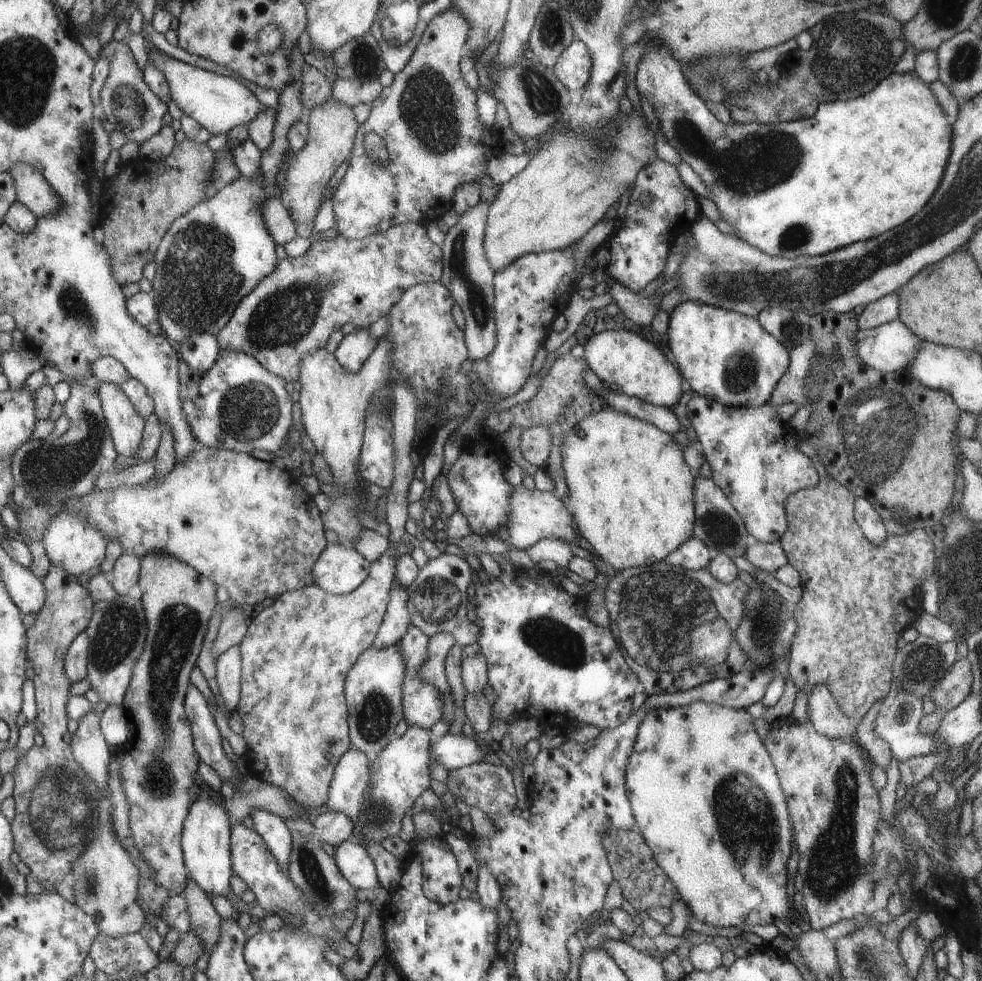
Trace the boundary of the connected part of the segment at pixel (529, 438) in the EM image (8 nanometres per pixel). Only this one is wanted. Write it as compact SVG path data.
M537 425L523 429L520 436L522 457L537 467L542 467L550 453L550 436L548 425Z

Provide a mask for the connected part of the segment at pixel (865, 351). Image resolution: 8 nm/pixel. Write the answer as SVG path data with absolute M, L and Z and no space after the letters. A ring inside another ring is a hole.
M895 317L868 330L857 330L853 350L855 350L855 356L871 368L877 369L881 373L892 373L905 370L917 352L920 340L898 317Z

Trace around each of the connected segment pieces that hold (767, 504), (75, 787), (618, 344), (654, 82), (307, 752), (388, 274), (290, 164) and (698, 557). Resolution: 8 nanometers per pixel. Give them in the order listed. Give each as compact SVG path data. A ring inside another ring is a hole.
M693 395L686 404L689 426L696 432L702 448L702 456L711 468L710 479L723 491L733 508L743 519L746 531L762 543L779 540L788 528L784 502L792 492L813 488L817 482L817 472L807 456L797 450L797 436L791 427L785 428L777 422L777 406L766 402L756 407L729 407L708 397Z
M51 565L49 574L42 580L47 589L45 606L38 612L35 624L28 628L28 660L36 670L32 678L36 685L36 701L38 715L36 727L45 738L43 748L30 748L27 754L21 754L21 760L15 768L15 800L17 800L17 816L13 820L15 832L15 850L21 854L20 860L29 866L33 876L40 882L49 882L55 886L57 882L67 881L76 866L76 860L85 854L89 841L94 838L97 826L97 812L109 808L105 801L100 805L100 790L92 781L88 772L79 764L72 747L74 735L67 730L69 716L67 716L67 702L76 690L66 671L66 659L69 647L92 622L96 602L91 598L85 586L77 582L77 576L67 572L62 566Z
M624 329L601 331L590 336L582 347L586 365L609 390L660 407L672 408L680 400L683 394L681 373L659 348L635 332Z
M649 43L644 48L644 55L641 55L633 76L634 96L643 95L643 98L651 104L662 136L676 150L681 160L689 164L707 186L710 192L708 198L714 202L722 220L737 231L739 239L761 249L761 252L769 256L792 259L798 256L822 255L860 240L872 239L911 219L927 204L939 186L950 153L952 126L949 118L942 111L941 104L934 97L932 89L925 81L915 76L914 72L892 73L877 83L871 91L849 100L823 102L810 117L804 119L778 123L736 123L733 121L722 123L716 119L716 116L713 116L704 101L692 91L688 81L684 79L680 65L665 45Z
M402 538L401 541L394 545L389 543L389 548L377 560L371 563L368 578L351 592L340 595L326 593L321 587L313 584L305 585L295 591L284 592L274 599L271 606L263 607L257 616L251 620L250 624L246 626L244 637L238 644L241 661L240 693L237 706L234 710L238 712L243 725L241 735L246 742L246 750L243 754L246 764L245 767L250 776L255 776L259 780L268 782L276 787L281 787L290 796L290 799L293 799L300 807L312 809L326 802L331 780L333 780L333 775L335 775L336 764L345 752L351 749L348 732L348 707L347 701L344 699L344 680L349 668L359 658L360 652L371 646L372 640L375 638L381 622L383 622L384 612L387 610L389 602L388 592L395 576L395 558L403 553L409 552L409 548L407 538L405 540Z
M421 222L415 223L399 223L395 226L389 227L387 230L376 232L364 236L360 239L347 239L335 232L331 237L312 241L307 250L297 257L285 257L276 264L275 270L265 275L263 279L257 283L257 286L245 295L239 303L237 303L236 310L232 312L227 323L216 332L218 338L218 345L221 349L229 349L230 351L239 351L240 353L247 353L252 356L262 367L265 367L270 373L276 374L280 377L285 377L289 382L297 381L300 372L300 360L308 352L315 349L320 349L325 346L327 336L333 330L339 330L343 324L351 322L357 329L367 328L369 324L375 322L380 316L386 316L390 309L397 304L400 296L404 294L405 290L413 287L419 283L432 283L438 281L443 272L443 253L440 251L440 245L433 244L427 238L424 224Z
M331 96L323 104L307 111L305 122L308 126L306 141L300 150L291 153L291 157L287 159L287 164L283 167L285 184L282 189L279 188L277 194L295 223L296 236L301 238L311 236L313 216L319 210L319 196L323 194L329 176L351 152L353 136L356 136L355 132L359 130L351 108L343 106L343 103L332 99Z
M689 537L665 558L665 564L680 566L684 569L697 570L708 566L712 551L697 537Z

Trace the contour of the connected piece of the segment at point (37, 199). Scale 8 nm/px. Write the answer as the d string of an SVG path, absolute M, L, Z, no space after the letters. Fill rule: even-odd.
M19 163L9 170L15 179L18 200L38 218L60 209L62 198L38 168L29 163Z

